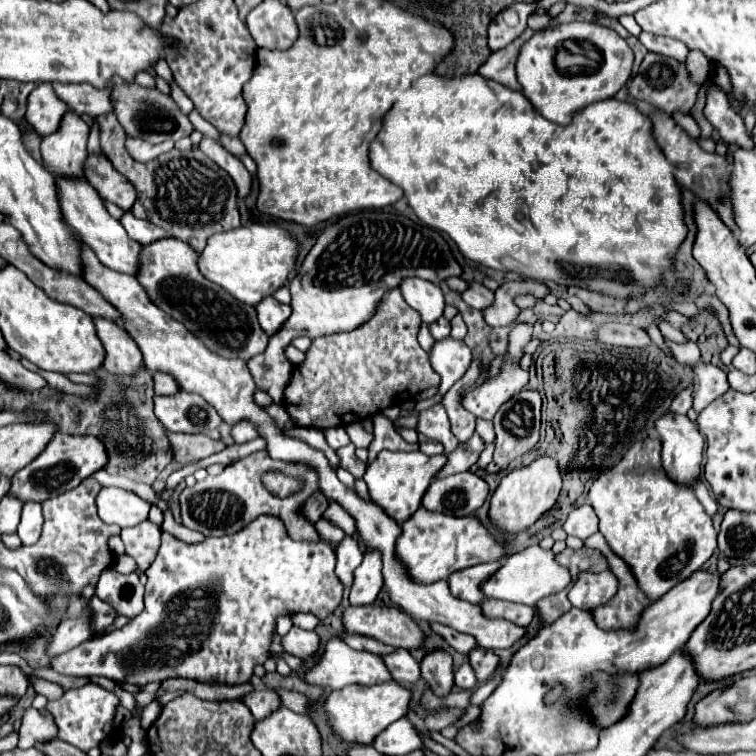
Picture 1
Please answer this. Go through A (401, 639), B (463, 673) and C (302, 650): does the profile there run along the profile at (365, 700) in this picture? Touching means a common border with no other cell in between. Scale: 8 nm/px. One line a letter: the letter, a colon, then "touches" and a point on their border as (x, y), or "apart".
A: apart
B: apart
C: apart

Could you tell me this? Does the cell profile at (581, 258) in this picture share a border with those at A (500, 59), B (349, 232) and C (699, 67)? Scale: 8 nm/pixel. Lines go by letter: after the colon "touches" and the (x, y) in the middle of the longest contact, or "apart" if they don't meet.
A: touches (499, 82)
B: touches (428, 225)
C: apart

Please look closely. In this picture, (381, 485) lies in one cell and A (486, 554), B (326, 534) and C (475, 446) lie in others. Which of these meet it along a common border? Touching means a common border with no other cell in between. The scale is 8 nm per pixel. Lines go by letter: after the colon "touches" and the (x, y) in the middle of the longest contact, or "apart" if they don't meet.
A: touches (411, 515)
B: apart
C: touches (442, 466)

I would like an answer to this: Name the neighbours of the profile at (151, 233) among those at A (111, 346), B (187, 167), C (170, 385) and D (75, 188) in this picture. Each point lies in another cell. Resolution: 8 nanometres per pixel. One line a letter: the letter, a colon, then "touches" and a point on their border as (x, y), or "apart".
A: apart
B: touches (150, 221)
C: apart
D: touches (128, 234)

